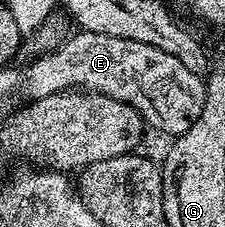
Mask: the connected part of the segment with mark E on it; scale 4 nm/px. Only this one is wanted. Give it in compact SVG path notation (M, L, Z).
M80 30L62 42L55 50L41 53L22 74L22 94L35 100L54 96L63 90L83 88L96 94L114 96L130 104L141 114L145 123L156 130L165 130L169 136L186 132L202 112L205 79L190 72L182 60L122 36L108 36L89 30Z

